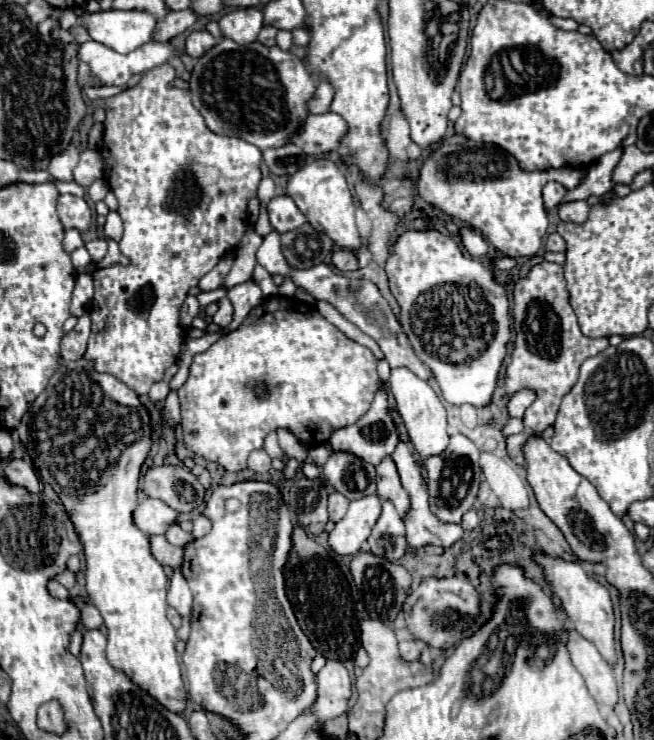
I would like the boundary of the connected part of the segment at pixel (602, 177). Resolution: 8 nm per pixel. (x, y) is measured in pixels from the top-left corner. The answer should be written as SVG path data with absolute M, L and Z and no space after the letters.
M623 146L615 148L611 154L605 154L603 158L595 160L595 162L589 166L587 178L585 178L575 190L569 190L567 196L563 198L563 202L567 202L567 200L587 200L591 194L603 196L603 194L611 192L611 190L613 190L611 174L613 174L615 166L619 164L621 154L623 154Z

